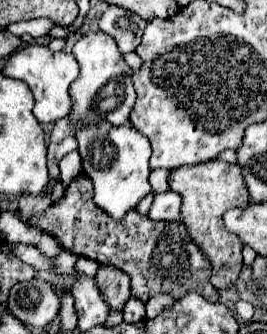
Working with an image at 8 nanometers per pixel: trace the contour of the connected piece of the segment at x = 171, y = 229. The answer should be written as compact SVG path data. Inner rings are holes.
M80 175L70 183L64 197L50 205L42 215L30 217L30 223L52 235L64 249L94 259L104 265L114 265L130 275L130 289L134 297L152 297L158 293L170 293L174 299L182 299L190 291L198 291L208 301L218 301L218 289L210 283L212 265L204 253L192 243L186 227L180 221L152 221L148 217L130 211L122 223L114 223L100 207L94 205L94 189L86 175Z

